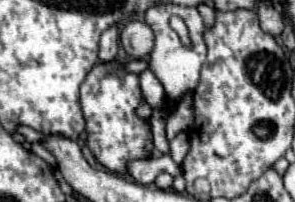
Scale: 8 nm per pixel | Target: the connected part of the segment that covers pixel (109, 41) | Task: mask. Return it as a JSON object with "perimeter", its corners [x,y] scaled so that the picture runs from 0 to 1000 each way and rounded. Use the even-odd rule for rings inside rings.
{"perimeter":[[[383,124],[383,144],[363,144],[342,173],[336,203],[336,312],[383,312],[397,302],[397,252],[403,252],[403,163],[397,163],[397,124]]]}

